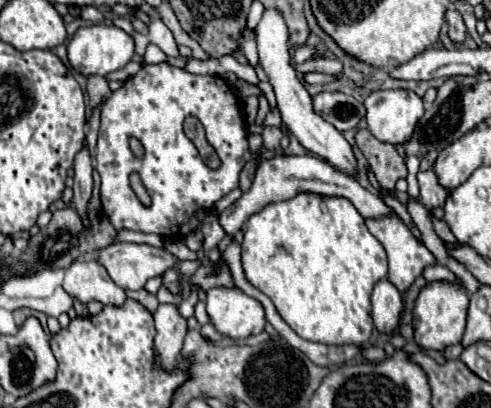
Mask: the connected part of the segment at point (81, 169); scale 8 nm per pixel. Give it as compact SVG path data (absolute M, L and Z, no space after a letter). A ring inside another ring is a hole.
M84 146L74 160L74 198L72 198L72 206L80 212L82 222L86 228L90 228L90 222L86 218L86 204L90 200L92 194L92 158L88 152L88 146Z

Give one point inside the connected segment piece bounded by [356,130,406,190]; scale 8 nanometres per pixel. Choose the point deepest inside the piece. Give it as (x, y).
(388, 165)

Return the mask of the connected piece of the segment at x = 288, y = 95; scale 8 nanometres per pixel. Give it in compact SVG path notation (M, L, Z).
M266 10L262 14L262 20L256 26L256 42L258 42L258 58L264 68L264 72L270 76L270 84L274 86L278 108L282 114L282 122L288 126L288 130L300 140L300 144L316 154L318 158L326 160L332 168L346 176L356 176L356 156L352 152L352 146L346 142L346 138L332 126L328 124L322 116L316 116L312 108L312 98L304 90L304 84L298 80L296 70L290 64L290 50L288 50L288 28L278 14L278 10Z

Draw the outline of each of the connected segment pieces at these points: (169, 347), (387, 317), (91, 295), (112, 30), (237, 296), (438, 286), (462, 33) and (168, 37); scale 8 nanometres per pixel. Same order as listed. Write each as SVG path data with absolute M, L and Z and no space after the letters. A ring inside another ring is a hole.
M160 304L158 310L154 312L154 322L156 322L154 346L158 350L158 362L162 368L172 370L178 364L184 336L188 332L186 318L178 312L178 306Z
M382 278L372 290L372 318L378 332L392 334L398 328L402 306L398 288L388 278Z
M96 260L74 262L66 268L62 288L80 302L88 304L90 300L98 300L102 304L122 306L126 300L126 292L108 276L106 268Z
M106 24L82 26L76 30L74 38L68 44L70 66L84 76L90 76L90 74L106 76L114 70L124 68L132 60L132 56L134 56L134 38L118 26L106 26Z
M210 288L206 308L214 328L234 340L260 334L266 324L264 308L240 288Z
M436 280L428 282L414 306L414 340L422 348L432 348L432 350L444 350L450 344L460 344L466 328L466 312L468 312L468 292L460 282L446 282L446 280Z
M450 6L446 12L446 22L448 22L448 36L454 44L462 44L466 38L466 26L462 22L462 16Z
M153 19L151 25L149 25L147 36L142 36L142 34L140 34L140 44L136 44L136 54L142 56L142 54L146 52L146 46L152 43L157 45L167 56L177 57L179 56L179 51L175 42L174 36L169 28L160 19Z

